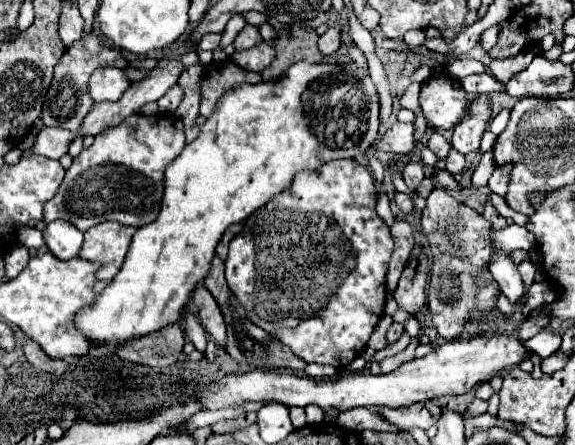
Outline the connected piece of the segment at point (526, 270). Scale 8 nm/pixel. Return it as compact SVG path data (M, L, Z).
M523 261L523 263L520 263L518 265L518 271L523 277L523 287L525 287L525 291L535 283L535 265L531 263L531 261Z

